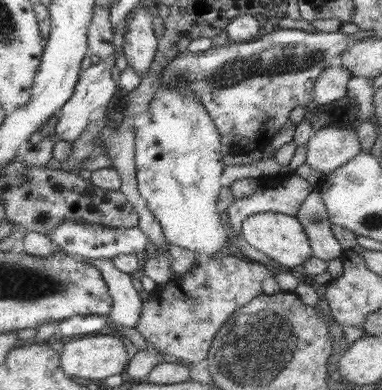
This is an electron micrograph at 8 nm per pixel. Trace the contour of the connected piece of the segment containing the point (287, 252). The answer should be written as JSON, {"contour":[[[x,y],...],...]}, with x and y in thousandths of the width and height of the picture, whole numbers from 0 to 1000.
{"contour":[[[712,541],[670,546],[670,551],[654,551],[636,564],[631,600],[652,631],[683,644],[691,654],[702,654],[709,669],[733,677],[733,682],[775,690],[819,659],[806,597],[798,595],[796,577],[775,554],[712,546]]]}

